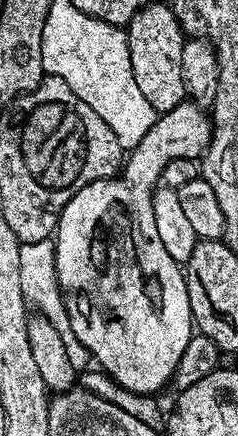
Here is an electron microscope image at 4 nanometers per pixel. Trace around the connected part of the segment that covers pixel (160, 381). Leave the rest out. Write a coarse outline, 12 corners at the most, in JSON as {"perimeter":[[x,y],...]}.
{"perimeter":[[163,111],[54,235],[70,328],[131,394],[172,381],[190,296],[154,224],[213,125]]}

